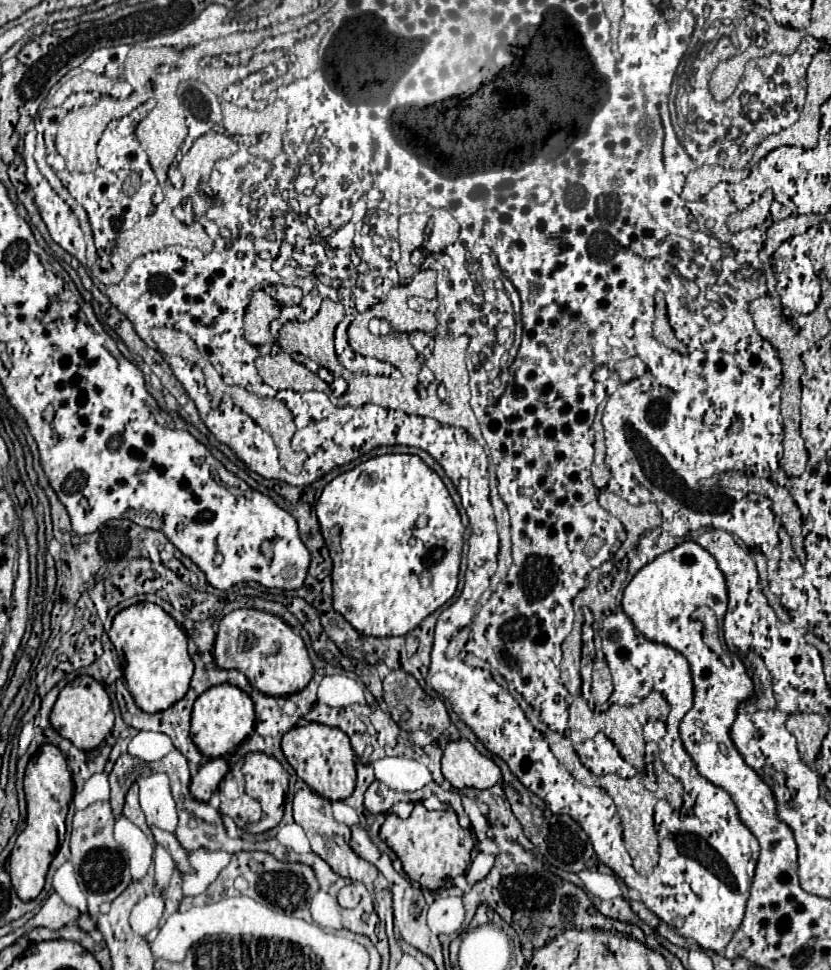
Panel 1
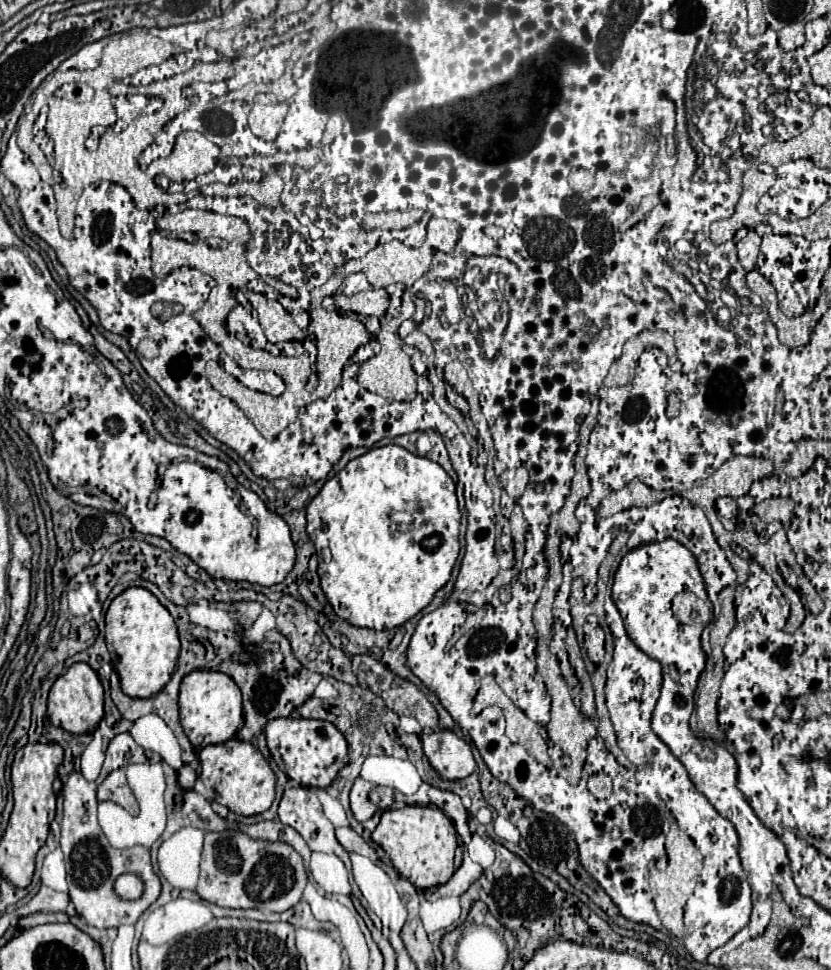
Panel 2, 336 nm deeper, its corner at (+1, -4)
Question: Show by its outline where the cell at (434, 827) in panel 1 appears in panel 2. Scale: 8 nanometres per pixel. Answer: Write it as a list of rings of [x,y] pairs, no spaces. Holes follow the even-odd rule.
[[[404,806],[400,810],[386,810],[372,832],[372,840],[382,846],[398,874],[410,880],[416,888],[424,890],[446,884],[454,874],[454,852],[458,846],[456,830],[446,814],[434,806]]]

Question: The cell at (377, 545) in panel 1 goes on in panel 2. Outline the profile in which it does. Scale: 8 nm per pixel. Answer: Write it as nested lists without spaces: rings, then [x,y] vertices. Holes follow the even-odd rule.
[[[396,444],[372,448],[350,460],[306,508],[308,536],[318,554],[320,588],[334,612],[354,626],[374,630],[398,628],[408,622],[450,580],[461,549],[458,542],[461,517],[456,486],[440,464],[414,456]]]

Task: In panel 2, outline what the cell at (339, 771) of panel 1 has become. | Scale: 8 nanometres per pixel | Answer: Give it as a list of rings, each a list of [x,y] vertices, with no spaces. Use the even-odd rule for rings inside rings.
[[[274,718],[264,726],[264,736],[268,750],[278,764],[278,768],[296,780],[300,786],[326,788],[336,778],[342,760],[348,754],[348,744],[342,732],[324,720],[306,720],[306,718]]]

